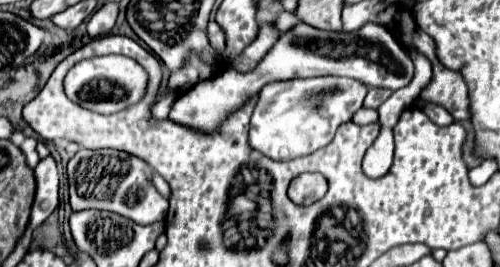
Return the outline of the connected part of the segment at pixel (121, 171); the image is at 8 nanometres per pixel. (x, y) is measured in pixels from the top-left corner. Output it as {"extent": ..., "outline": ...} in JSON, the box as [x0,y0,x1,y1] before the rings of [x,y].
{"extent":[67,150,169,224],"outline":[[[79,150],[67,164],[73,212],[109,210],[139,224],[165,220],[169,200],[153,186],[153,170],[143,160],[117,150]]]}

